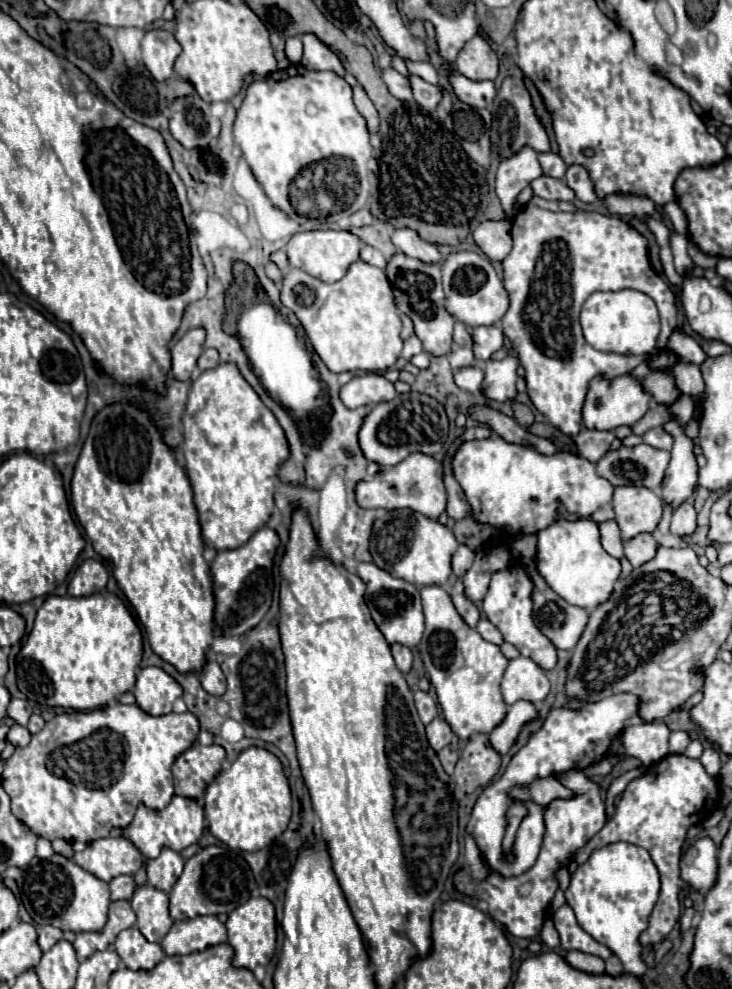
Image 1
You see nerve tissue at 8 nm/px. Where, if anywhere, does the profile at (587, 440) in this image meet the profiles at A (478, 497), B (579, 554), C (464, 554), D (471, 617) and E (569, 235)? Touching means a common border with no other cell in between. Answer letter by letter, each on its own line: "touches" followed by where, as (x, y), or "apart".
A: touches (584, 458)
B: apart
C: apart
D: apart
E: touches (578, 432)

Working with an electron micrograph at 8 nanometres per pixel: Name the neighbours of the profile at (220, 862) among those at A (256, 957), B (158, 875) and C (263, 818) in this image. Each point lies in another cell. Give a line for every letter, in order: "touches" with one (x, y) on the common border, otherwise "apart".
A: touches (243, 903)
B: touches (178, 878)
C: touches (232, 848)

